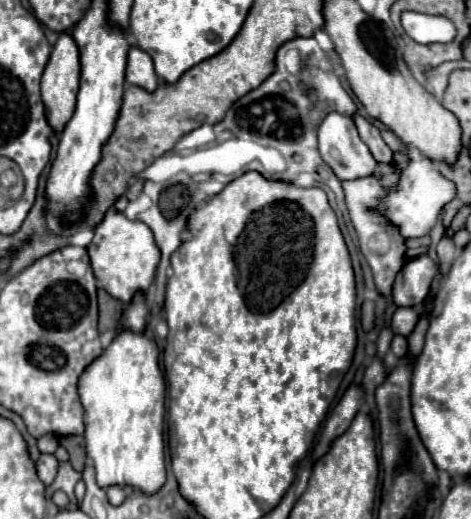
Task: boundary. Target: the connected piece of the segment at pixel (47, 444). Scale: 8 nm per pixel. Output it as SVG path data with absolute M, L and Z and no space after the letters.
M44 435L42 439L38 439L38 449L42 451L42 453L54 453L56 451L56 447L58 447L58 437L50 437L50 435Z

